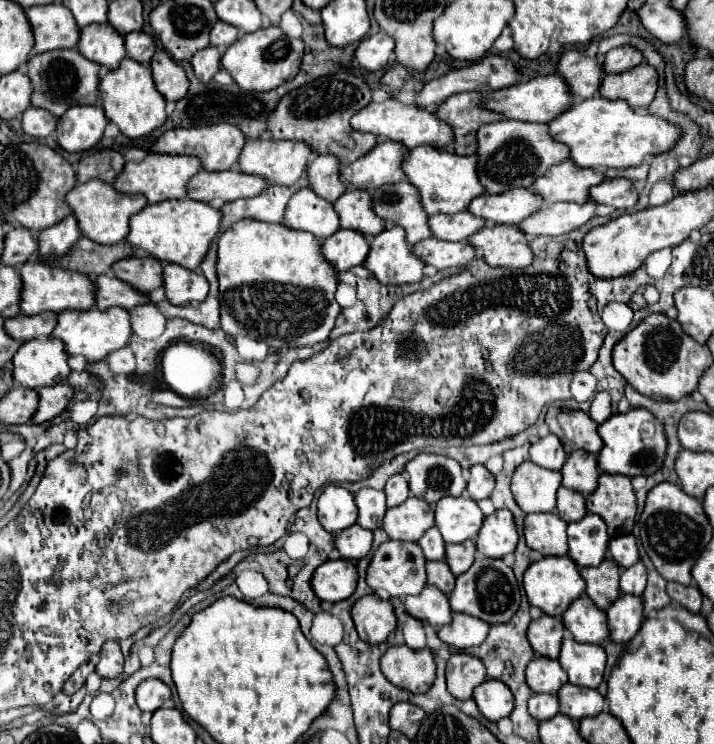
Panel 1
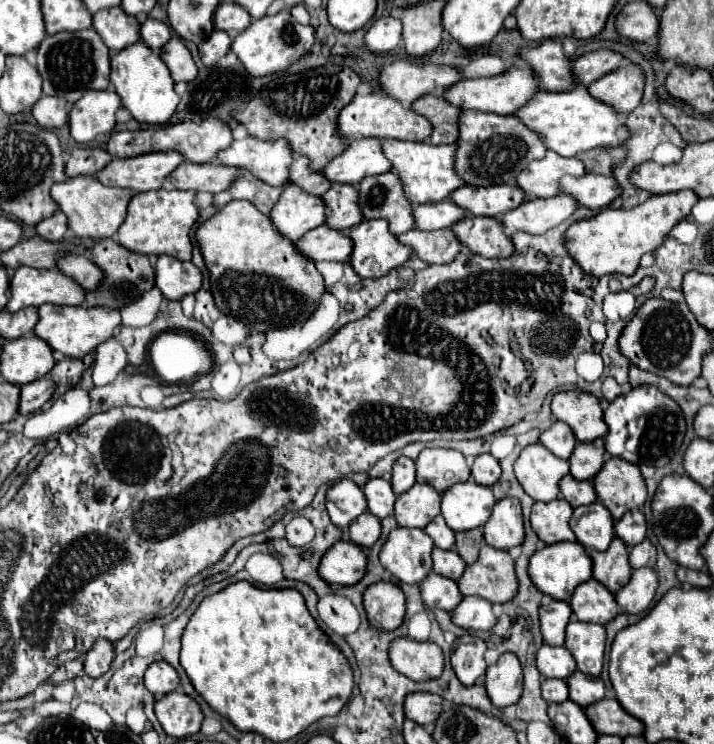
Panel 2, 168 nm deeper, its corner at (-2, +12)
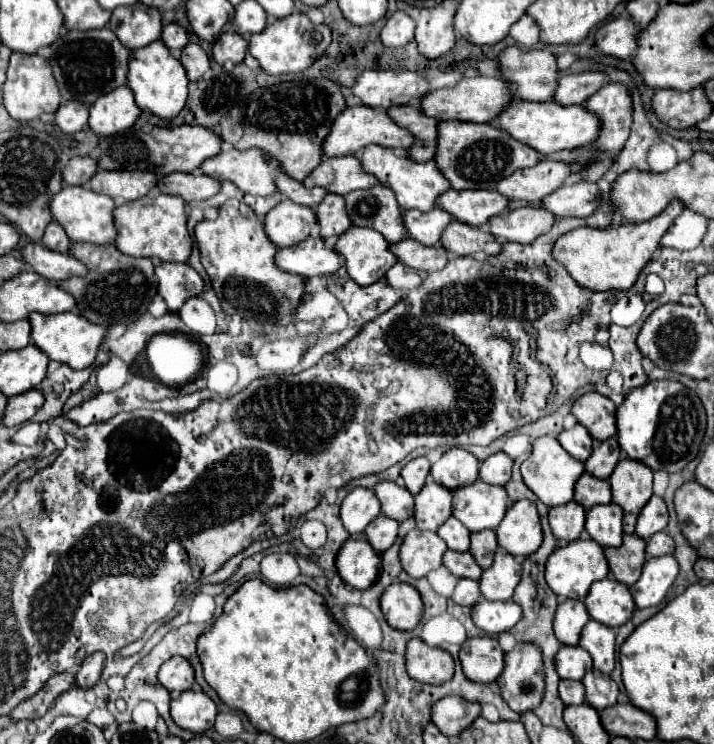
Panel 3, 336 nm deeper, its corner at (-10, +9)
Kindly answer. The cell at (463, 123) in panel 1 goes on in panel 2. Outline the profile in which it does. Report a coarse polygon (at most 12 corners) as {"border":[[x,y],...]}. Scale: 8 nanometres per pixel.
{"border":[[442,96],[410,108],[432,124],[432,144],[458,140],[458,108]]}

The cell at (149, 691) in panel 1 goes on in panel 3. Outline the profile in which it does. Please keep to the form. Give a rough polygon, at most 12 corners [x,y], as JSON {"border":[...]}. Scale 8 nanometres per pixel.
{"border":[[184,657],[168,659],[158,681],[168,691],[194,685],[194,669]]}

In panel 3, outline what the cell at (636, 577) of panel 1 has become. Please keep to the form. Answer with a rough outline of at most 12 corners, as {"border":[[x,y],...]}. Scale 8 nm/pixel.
{"border":[[656,533],[646,543],[646,557],[672,555],[674,541]]}

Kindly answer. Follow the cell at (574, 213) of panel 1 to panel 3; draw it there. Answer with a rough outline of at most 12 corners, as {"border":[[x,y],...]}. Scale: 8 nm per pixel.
{"border":[[522,207],[492,217],[500,241],[532,243],[550,231],[554,215]]}

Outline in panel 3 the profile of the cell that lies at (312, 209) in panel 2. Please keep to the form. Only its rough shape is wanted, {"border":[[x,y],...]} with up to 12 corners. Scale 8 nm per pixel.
{"border":[[280,201],[266,217],[278,249],[296,245],[318,225],[316,211]]}

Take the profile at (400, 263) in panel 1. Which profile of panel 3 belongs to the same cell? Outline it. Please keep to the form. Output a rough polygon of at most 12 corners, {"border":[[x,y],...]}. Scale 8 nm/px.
{"border":[[350,227],[336,247],[348,275],[372,285],[398,263],[378,231]]}

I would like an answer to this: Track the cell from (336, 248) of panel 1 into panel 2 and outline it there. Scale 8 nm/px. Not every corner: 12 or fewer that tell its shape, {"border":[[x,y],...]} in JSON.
{"border":[[326,224],[296,248],[312,262],[346,262],[350,238]]}

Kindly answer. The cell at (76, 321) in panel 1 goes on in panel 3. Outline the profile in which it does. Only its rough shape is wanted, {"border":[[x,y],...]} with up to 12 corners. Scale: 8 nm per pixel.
{"border":[[76,313],[30,315],[48,359],[86,369],[106,337]]}

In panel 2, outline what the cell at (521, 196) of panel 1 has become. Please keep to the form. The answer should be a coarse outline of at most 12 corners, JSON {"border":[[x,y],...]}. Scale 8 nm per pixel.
{"border":[[508,184],[464,186],[450,200],[472,216],[498,218],[524,192]]}

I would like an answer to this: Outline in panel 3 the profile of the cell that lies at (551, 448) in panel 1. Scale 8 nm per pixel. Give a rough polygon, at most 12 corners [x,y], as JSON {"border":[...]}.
{"border":[[582,425],[558,435],[560,445],[578,461],[592,453],[592,437]]}

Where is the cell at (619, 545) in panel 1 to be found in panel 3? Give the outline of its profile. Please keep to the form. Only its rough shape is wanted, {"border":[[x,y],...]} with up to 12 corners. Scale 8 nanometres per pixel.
{"border":[[654,495],[640,511],[636,535],[650,539],[666,529],[668,509]]}

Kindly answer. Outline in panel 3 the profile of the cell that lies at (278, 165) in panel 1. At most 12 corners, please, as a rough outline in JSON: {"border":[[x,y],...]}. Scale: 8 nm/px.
{"border":[[258,147],[222,151],[204,175],[244,193],[272,195],[280,163]]}

